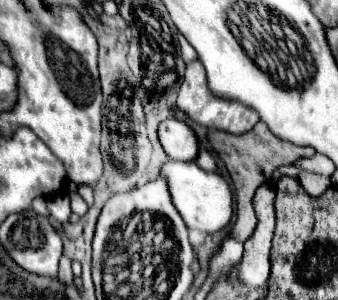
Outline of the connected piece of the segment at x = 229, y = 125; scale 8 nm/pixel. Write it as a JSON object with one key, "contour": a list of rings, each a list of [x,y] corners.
{"contour":[[[198,60],[186,66],[184,82],[182,82],[180,92],[178,92],[178,108],[180,108],[182,112],[186,112],[188,118],[194,120],[196,124],[202,124],[204,128],[224,130],[224,132],[234,134],[234,136],[240,136],[240,134],[250,132],[250,130],[256,126],[256,122],[258,122],[256,112],[252,112],[250,108],[242,106],[240,102],[224,100],[224,98],[212,96],[212,92],[208,90],[208,84],[206,84],[206,72],[204,72],[204,68],[202,68],[202,64],[200,64]]]}

